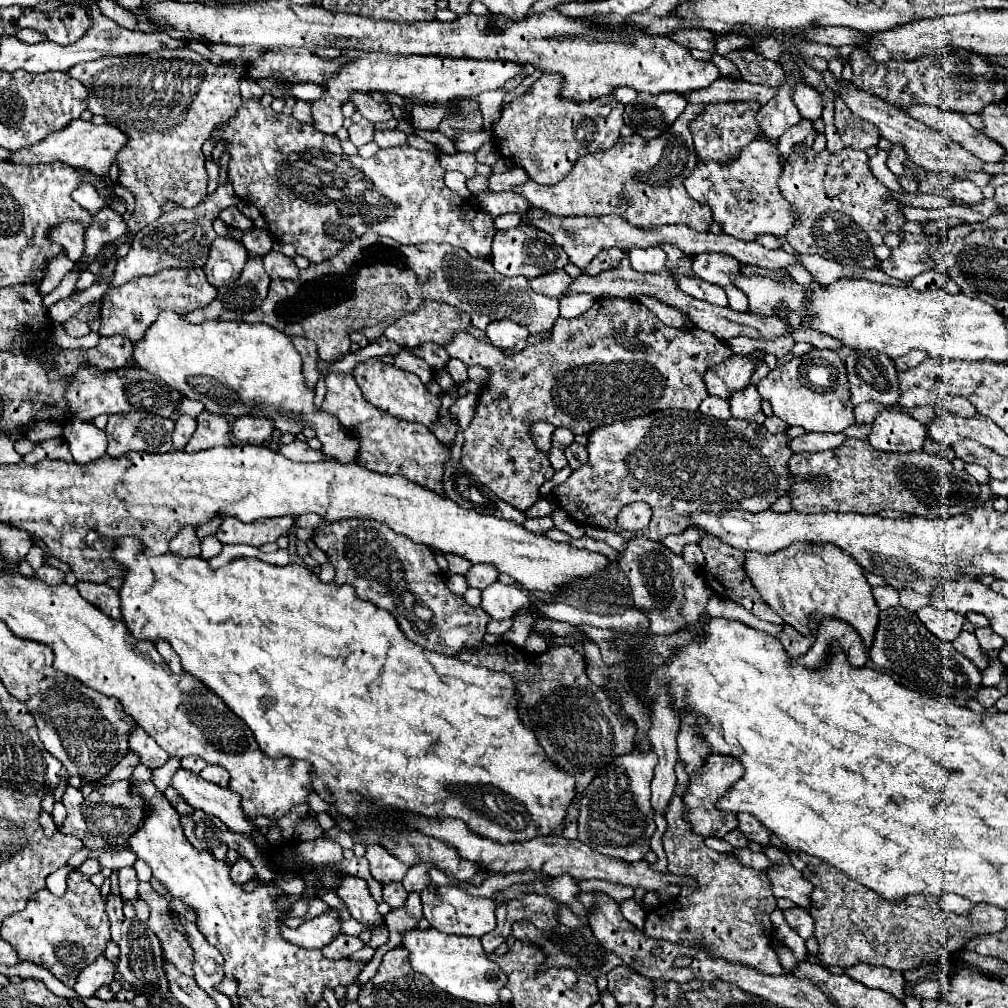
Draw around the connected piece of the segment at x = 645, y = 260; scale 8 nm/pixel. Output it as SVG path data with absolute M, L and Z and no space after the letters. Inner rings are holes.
M636 247L628 251L630 267L638 273L656 273L666 263L666 253L660 247Z

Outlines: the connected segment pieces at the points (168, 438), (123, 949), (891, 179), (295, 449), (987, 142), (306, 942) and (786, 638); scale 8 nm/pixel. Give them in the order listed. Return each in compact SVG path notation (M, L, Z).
M132 411L110 415L104 431L110 457L122 457L130 451L168 453L172 449L174 423L154 413Z
M112 873L112 879L110 879L110 885L112 885L112 891L108 895L108 901L106 901L106 915L110 919L110 933L112 933L112 939L118 943L120 947L120 957L118 957L118 973L122 977L122 983L124 987L128 989L138 989L140 993L152 997L152 999L160 999L160 997L168 997L170 991L168 991L168 981L166 981L166 973L162 969L162 947L160 947L160 941L158 937L152 933L152 929L140 921L140 919L126 919L124 913L122 913L122 901L118 899L118 879L114 877Z
M878 151L878 155L870 159L868 167L870 167L872 175L874 175L882 185L886 185L890 191L892 191L892 189L894 189L894 191L904 191L902 185L898 183L898 179L894 177L894 173L886 167L886 159L888 159L888 153L886 153L886 151Z
M296 439L284 447L280 447L280 453L288 459L294 459L294 461L326 461L328 457L322 453L322 451L314 451L308 447L306 441L302 439Z
M916 105L914 109L906 109L906 113L918 121L930 125L932 129L946 133L952 141L956 141L960 147L964 147L966 151L970 151L972 155L976 155L982 161L988 161L988 163L1004 161L1006 151L1002 149L1002 145L984 137L974 127L970 127L968 121L958 113L944 113L940 109L928 107L928 105L926 107Z
M330 907L326 913L304 921L298 929L290 929L282 925L282 935L290 939L294 945L304 949L322 949L332 939L340 935L340 913L338 909Z
M784 625L784 629L776 637L782 643L784 651L788 653L788 657L794 657L794 659L800 657L800 655L804 655L810 649L810 645L814 645L814 639L816 639L816 637L802 637L790 625Z

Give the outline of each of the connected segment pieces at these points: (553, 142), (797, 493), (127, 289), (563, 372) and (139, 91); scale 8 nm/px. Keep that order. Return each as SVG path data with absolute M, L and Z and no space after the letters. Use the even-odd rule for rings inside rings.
M542 75L540 79L536 79L530 87L528 93L516 97L504 111L500 121L494 125L494 145L498 149L498 153L520 165L528 177L540 185L556 185L558 181L562 181L562 177L566 177L566 173L572 171L574 163L590 153L602 151L602 149L610 149L618 137L620 137L620 129L624 125L622 119L622 111L624 105L618 105L616 109L608 103L608 101L590 101L586 105L574 105L570 101L562 101L558 97L558 77L554 75Z
M850 439L838 449L820 453L796 453L788 465L794 473L794 489L790 489L790 499L794 511L798 513L860 513L876 515L882 509L896 509L908 515L922 517L948 517L968 511L980 497L978 481L966 471L956 471L950 463L930 453L910 453L896 455L878 453L870 449L866 441ZM826 475L830 477L830 489L814 489L806 485L806 477Z
M168 269L160 271L154 277L138 277L138 281L130 281L122 285L122 289L114 289L114 293L106 295L100 311L100 335L112 337L122 335L132 343L140 341L148 327L156 321L162 311L174 311L180 315L192 313L194 309L206 307L214 301L216 289L208 283L202 269Z
M598 297L584 315L576 319L560 317L550 339L530 345L512 357L504 357L502 349L482 343L472 333L456 333L452 343L446 345L446 351L450 357L456 357L466 365L480 365L492 373L486 387L478 393L476 415L464 431L460 461L470 473L474 473L474 477L478 477L478 481L482 481L482 485L522 513L540 499L540 487L554 475L548 457L534 449L530 441L528 429L534 421L546 421L554 427L570 427L574 435L582 435L596 427L646 415L656 409L696 411L708 397L704 385L706 369L732 355L730 347L714 335L702 329L688 331L666 327L644 305L622 297Z
M140 55L130 57L102 57L102 61L90 61L86 65L74 65L74 69L68 71L70 77L84 83L88 89L88 109L94 115L104 115L106 121L118 129L122 129L128 135L128 145L118 153L118 169L120 177L118 183L126 187L134 199L134 211L128 219L128 231L130 237L126 237L126 243L132 243L132 237L142 231L146 225L154 223L162 215L162 205L168 201L178 203L180 207L194 207L202 199L206 199L206 185L208 185L208 173L204 167L204 153L202 145L214 131L214 125L220 125L238 109L242 103L238 81L242 75L246 75L246 65L238 61L236 65L226 67L214 67L212 63L198 65L192 61L168 61L168 59L142 59Z

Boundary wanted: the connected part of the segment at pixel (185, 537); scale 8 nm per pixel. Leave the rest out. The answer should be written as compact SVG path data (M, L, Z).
M182 529L182 533L170 541L170 553L180 557L198 557L200 541L194 537L194 529Z

